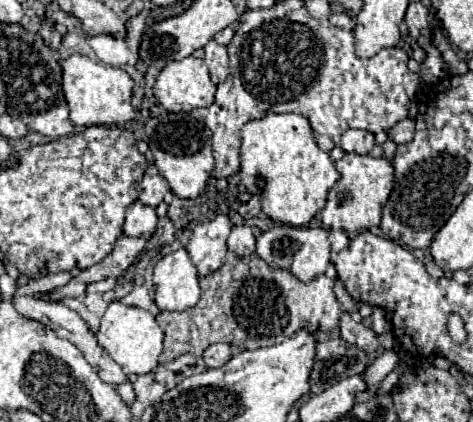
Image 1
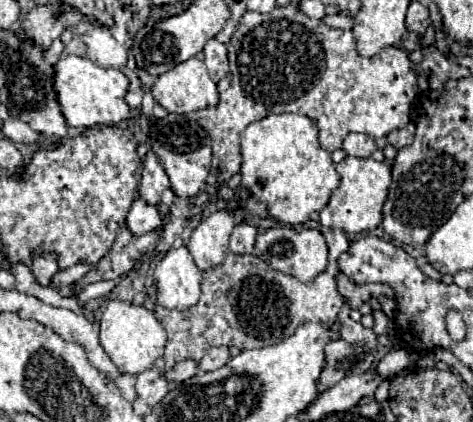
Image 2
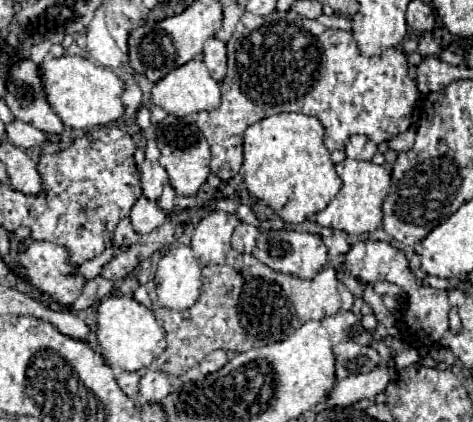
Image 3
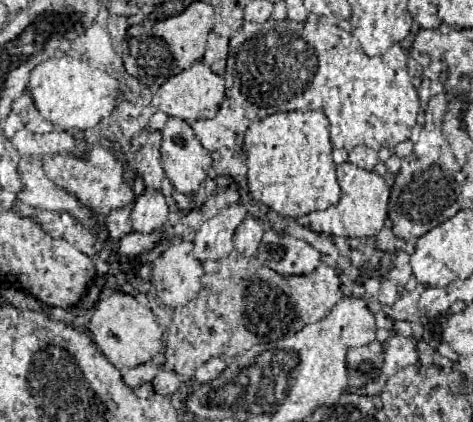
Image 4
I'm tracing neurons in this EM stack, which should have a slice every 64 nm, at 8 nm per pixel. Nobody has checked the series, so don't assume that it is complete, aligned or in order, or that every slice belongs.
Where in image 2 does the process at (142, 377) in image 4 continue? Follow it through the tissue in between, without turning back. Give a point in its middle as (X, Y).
(126, 383)

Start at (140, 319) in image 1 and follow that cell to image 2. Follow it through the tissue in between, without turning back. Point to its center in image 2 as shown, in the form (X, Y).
(131, 336)

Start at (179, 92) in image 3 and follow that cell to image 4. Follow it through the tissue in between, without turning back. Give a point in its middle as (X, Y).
(196, 94)

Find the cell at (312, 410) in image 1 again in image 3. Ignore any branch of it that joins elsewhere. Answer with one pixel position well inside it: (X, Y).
(347, 393)

